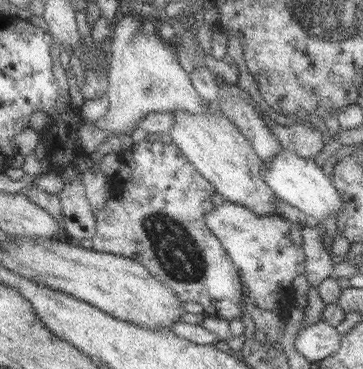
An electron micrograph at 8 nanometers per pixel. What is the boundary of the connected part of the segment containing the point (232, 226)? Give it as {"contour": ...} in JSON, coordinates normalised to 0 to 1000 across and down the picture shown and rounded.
{"contour":[[[623,545],[570,572],[562,599],[664,737],[672,805],[791,864],[799,843],[818,832],[804,764],[843,729],[835,669],[810,664],[799,648],[807,604],[782,585],[711,583],[675,556]]]}

